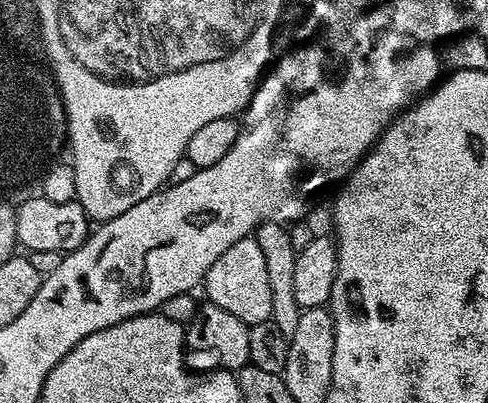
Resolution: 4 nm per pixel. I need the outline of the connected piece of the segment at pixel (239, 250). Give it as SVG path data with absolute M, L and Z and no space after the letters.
M248 236L237 240L233 248L228 248L224 254L217 256L213 268L209 268L209 272L203 277L201 290L207 293L206 301L217 304L217 308L225 308L225 312L237 316L237 320L246 322L248 326L271 317L273 296L269 292L265 256L262 255L254 237Z

